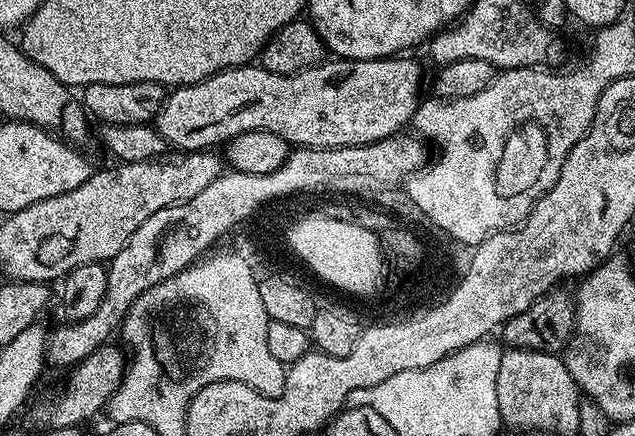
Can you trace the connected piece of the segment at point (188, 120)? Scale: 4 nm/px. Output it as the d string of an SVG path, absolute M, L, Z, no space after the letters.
M339 56L331 60L335 62L323 60L296 74L274 74L262 64L234 66L197 84L174 87L155 115L153 125L170 147L180 146L183 152L219 148L245 132L258 130L273 132L273 136L281 136L281 140L295 148L312 146L318 150L328 150L338 146L368 146L371 142L395 137L410 123L419 107L419 77L423 70L407 57L411 56L373 60L353 60Z

